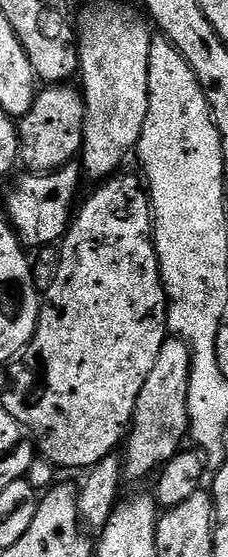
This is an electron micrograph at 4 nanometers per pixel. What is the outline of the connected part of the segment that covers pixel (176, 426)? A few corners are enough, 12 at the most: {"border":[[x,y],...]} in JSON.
{"border":[[166,340],[122,450],[129,483],[190,434],[192,350]]}

